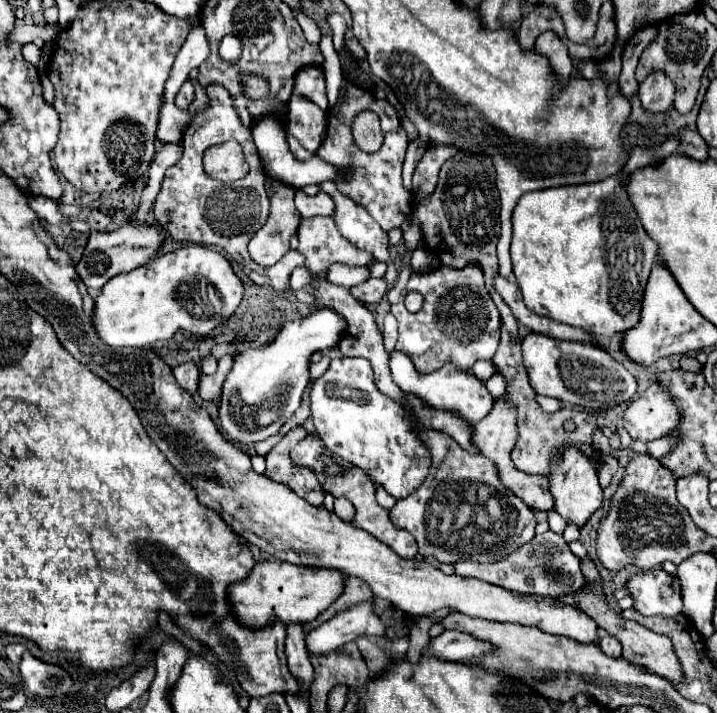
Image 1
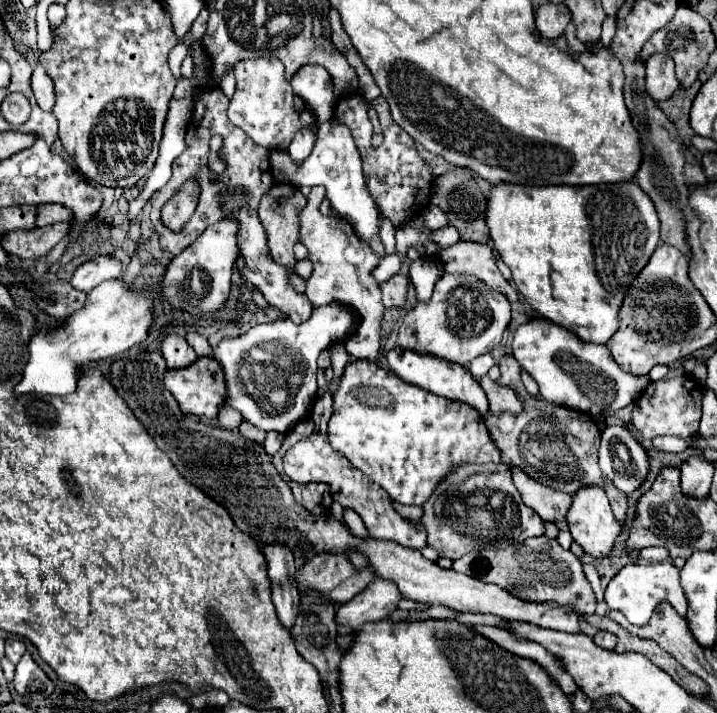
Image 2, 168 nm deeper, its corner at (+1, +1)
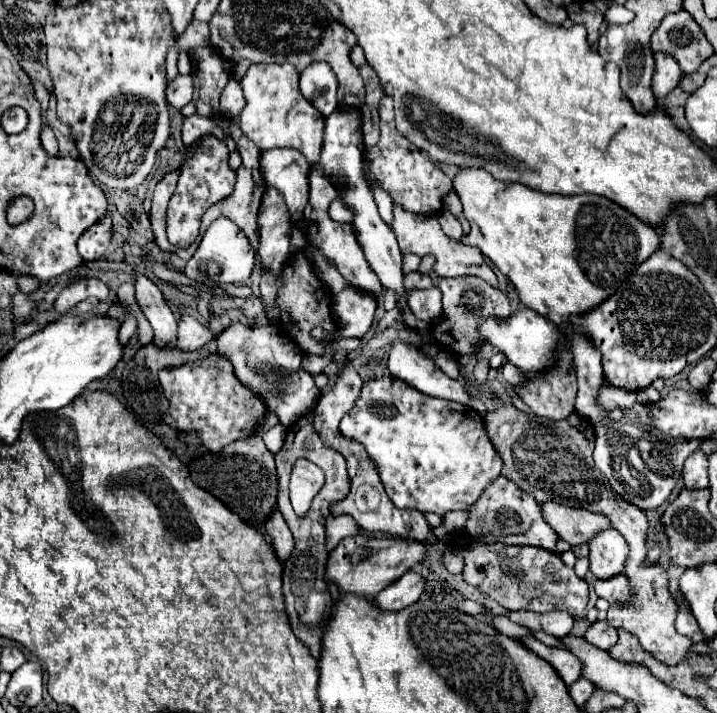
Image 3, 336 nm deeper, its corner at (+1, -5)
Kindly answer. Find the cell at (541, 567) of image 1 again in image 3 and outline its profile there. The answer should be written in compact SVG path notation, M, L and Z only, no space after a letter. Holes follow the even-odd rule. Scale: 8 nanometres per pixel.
M472 539L462 547L466 567L462 577L468 585L478 587L488 597L498 601L510 611L530 609L530 611L568 611L572 617L580 617L588 605L588 583L574 575L574 569L566 567L562 559L546 549L528 545L504 545L504 543L484 543Z

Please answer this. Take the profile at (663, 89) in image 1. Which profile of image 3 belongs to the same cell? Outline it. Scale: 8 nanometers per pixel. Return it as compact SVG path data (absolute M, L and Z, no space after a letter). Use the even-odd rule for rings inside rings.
M654 53L656 73L652 77L652 89L656 97L666 97L682 79L682 71L672 55Z

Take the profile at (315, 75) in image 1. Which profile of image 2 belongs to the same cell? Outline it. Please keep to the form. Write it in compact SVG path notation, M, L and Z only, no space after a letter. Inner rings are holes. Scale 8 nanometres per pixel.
M304 65L302 69L296 71L290 83L294 93L302 97L306 105L310 105L310 109L316 113L318 123L332 119L336 97L334 97L332 79L324 67Z

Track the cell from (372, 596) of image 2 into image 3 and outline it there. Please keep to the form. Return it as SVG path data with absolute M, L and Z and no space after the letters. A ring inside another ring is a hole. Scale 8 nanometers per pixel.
M408 571L394 585L386 587L386 591L380 591L374 597L374 603L382 611L402 611L408 605L416 603L426 587L428 587L428 579L424 575Z

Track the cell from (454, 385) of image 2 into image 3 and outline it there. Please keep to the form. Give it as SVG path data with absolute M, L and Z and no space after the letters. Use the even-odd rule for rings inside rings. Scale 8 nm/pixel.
M406 341L392 343L388 369L394 377L406 381L424 395L456 401L462 405L470 403L470 397L460 381L452 381L426 353L408 345Z

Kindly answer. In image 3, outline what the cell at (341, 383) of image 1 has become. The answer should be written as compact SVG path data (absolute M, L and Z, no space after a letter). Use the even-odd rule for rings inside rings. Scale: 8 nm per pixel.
M392 375L364 383L362 395L340 423L344 437L360 441L368 455L376 461L380 479L386 487L390 501L400 509L418 509L444 515L454 509L468 509L478 501L482 491L500 477L502 459L490 443L482 417L468 405L446 399L422 395L402 379Z

